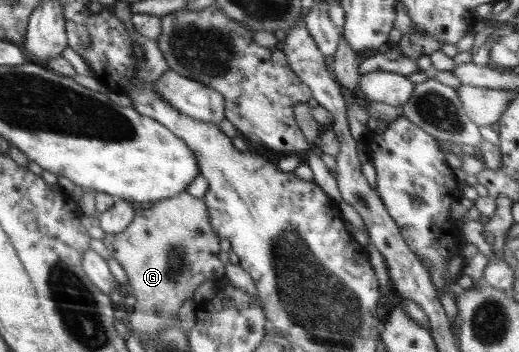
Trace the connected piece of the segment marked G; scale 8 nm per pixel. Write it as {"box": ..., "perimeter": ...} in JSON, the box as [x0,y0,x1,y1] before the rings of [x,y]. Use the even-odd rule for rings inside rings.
{"box":[102,191,225,336],"perimeter":[[[187,191],[168,199],[159,199],[149,209],[137,210],[135,218],[123,232],[107,232],[102,241],[109,254],[121,264],[127,273],[132,293],[126,297],[131,315],[130,328],[139,336],[156,336],[166,326],[178,320],[177,311],[188,298],[193,298],[195,290],[208,280],[218,281],[225,275],[224,265],[219,259],[220,238],[213,232],[207,205],[202,198],[192,196]]]}

